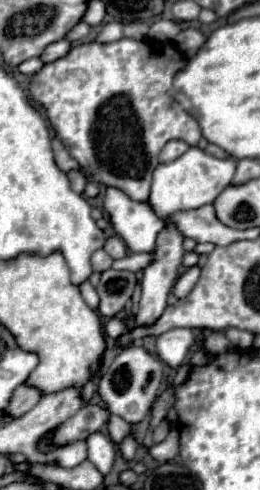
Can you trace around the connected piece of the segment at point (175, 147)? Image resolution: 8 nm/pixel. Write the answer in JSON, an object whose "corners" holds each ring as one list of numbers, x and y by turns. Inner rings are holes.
{"corners":[[170,140,170,142,162,148,158,160,160,160,160,162,172,162,174,158,182,156,188,148,190,148,190,146,188,146,186,142,182,142,182,140]]}

